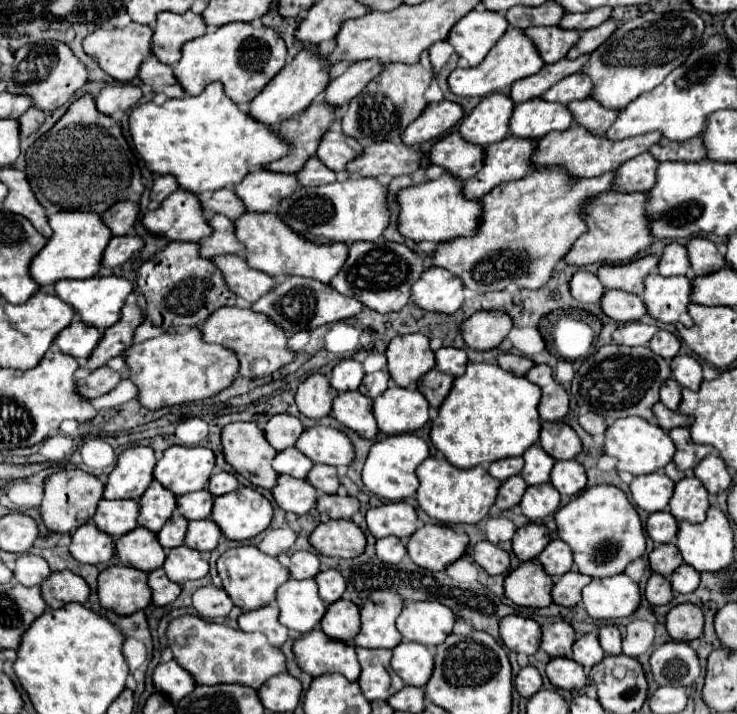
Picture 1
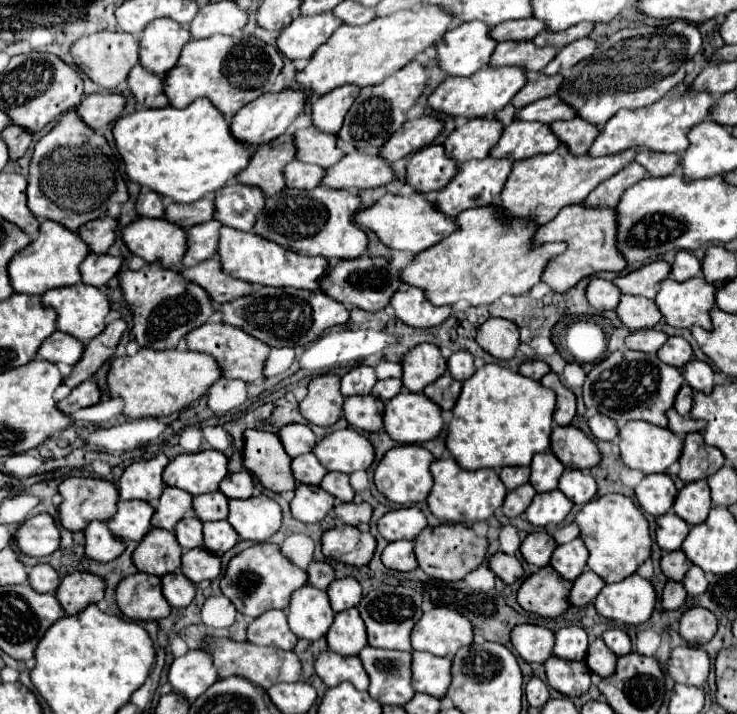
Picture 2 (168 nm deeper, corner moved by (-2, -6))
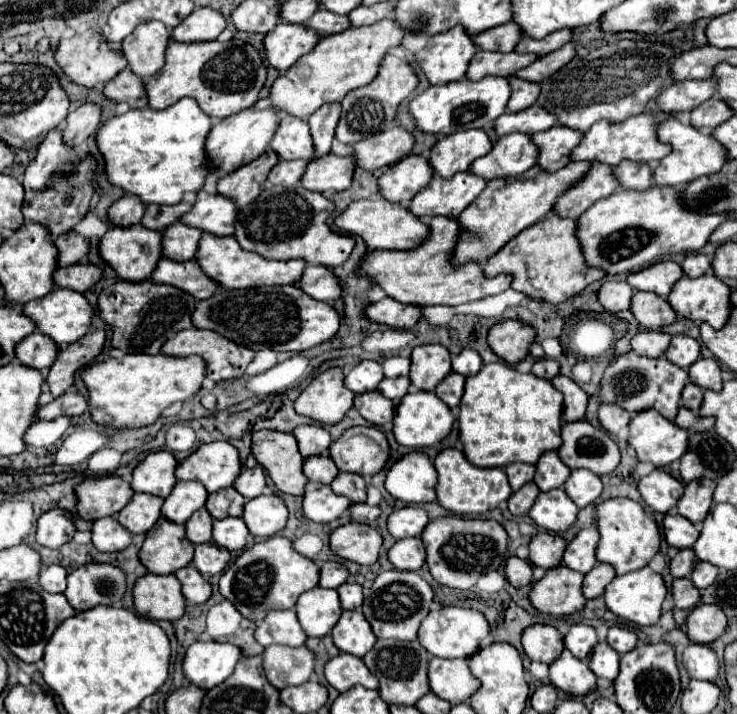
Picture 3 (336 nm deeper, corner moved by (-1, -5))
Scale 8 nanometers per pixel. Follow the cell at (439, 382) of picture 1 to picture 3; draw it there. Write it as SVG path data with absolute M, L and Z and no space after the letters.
M450 371L440 383L438 387L434 389L434 393L452 409L454 415L458 415L458 403L460 403L460 397L462 397L462 391L464 391L464 377Z

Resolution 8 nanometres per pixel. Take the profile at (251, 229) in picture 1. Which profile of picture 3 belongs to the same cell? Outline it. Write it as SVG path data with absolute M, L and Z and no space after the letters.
M204 233L200 239L200 249L196 253L196 261L210 275L226 289L248 289L248 287L264 287L264 285L296 285L306 269L304 259L292 261L274 261L266 259L258 253L246 251L234 237L220 237L212 233Z

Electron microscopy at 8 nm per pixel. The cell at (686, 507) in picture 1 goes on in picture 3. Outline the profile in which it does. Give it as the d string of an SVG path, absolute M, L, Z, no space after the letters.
M694 479L686 485L678 501L678 513L692 523L702 523L712 507L712 493L716 483L712 479Z

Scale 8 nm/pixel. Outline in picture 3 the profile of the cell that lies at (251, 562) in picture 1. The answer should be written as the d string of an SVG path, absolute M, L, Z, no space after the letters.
M274 535L246 549L220 577L220 593L250 621L260 623L272 609L292 609L298 595L316 587L318 567L292 549L292 541Z

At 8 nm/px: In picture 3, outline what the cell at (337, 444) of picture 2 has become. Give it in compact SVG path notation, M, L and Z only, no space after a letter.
M350 427L342 433L338 441L332 441L328 455L340 471L358 473L358 475L376 475L390 457L390 447L384 433L378 427Z

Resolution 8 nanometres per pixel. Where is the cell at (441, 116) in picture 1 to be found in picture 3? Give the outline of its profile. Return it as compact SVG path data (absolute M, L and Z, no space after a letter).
M390 127L380 135L374 135L372 139L362 139L352 149L356 165L366 171L374 171L394 165L402 157L410 155L414 143L416 139L410 131L406 131L404 127Z

